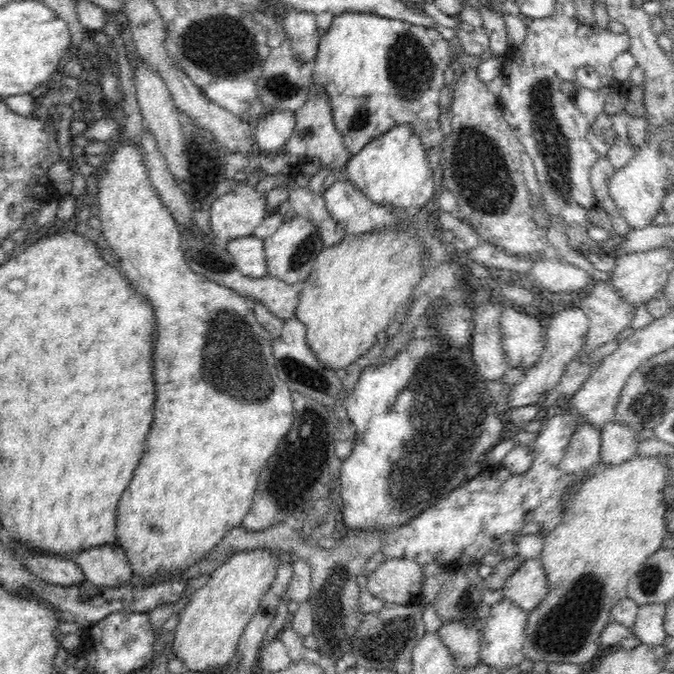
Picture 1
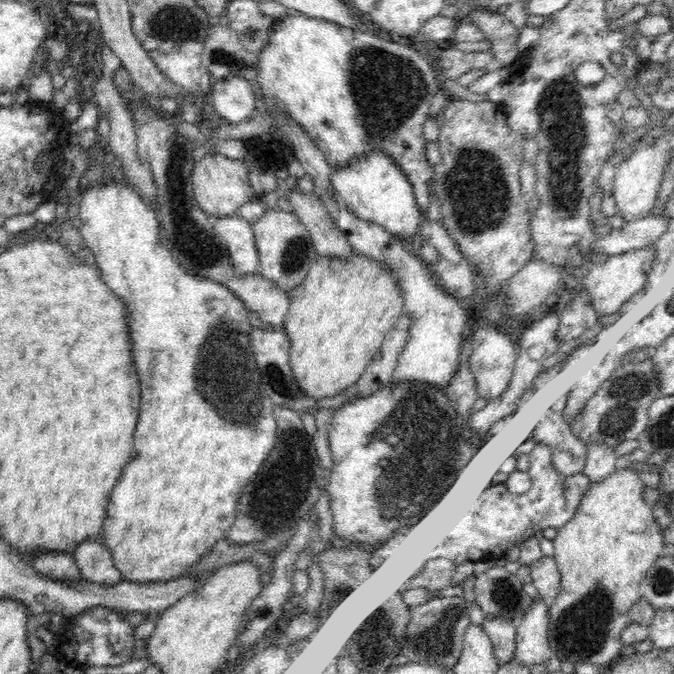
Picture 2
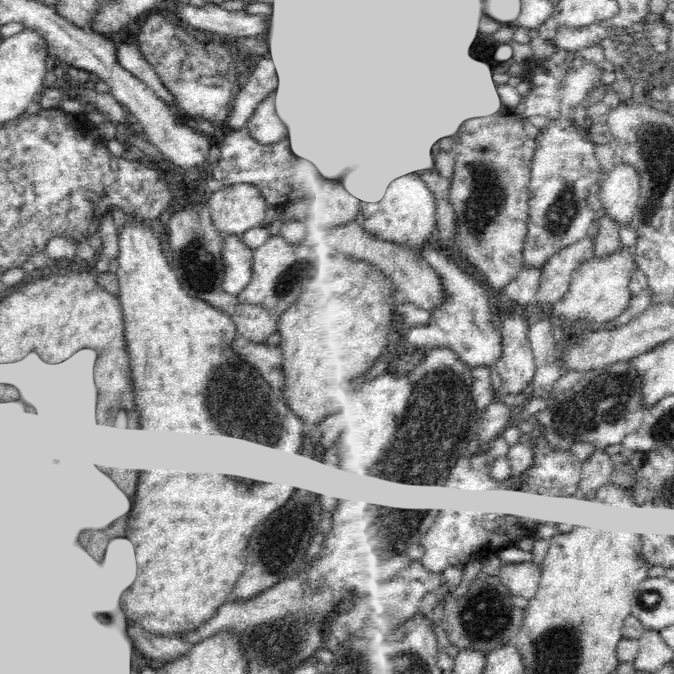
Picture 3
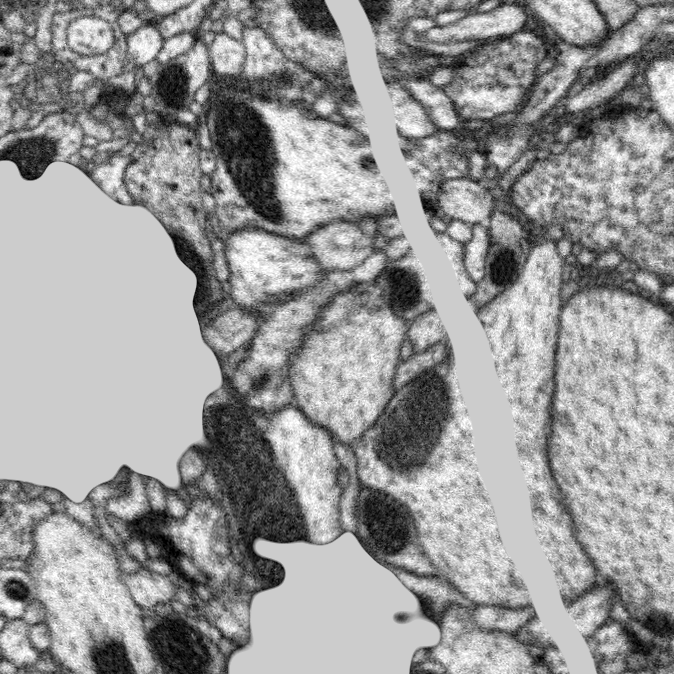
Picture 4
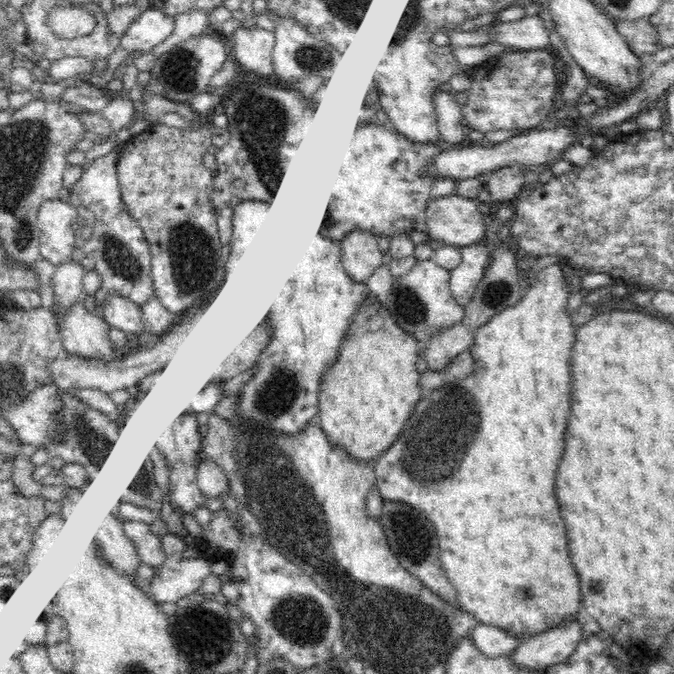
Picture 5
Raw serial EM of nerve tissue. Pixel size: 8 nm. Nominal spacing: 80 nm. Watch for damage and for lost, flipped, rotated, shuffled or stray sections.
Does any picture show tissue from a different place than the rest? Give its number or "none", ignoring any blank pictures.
none

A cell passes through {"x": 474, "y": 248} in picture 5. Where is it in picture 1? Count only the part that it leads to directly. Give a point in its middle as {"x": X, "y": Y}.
{"x": 250, "y": 253}

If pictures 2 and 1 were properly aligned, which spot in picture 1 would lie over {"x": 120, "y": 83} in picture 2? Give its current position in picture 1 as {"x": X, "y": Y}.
{"x": 151, "y": 99}

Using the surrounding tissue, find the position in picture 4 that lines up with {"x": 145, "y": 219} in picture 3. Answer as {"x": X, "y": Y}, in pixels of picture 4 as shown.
{"x": 541, "y": 213}

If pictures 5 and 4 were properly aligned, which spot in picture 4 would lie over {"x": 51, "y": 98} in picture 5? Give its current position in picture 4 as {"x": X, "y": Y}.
{"x": 70, "y": 109}

